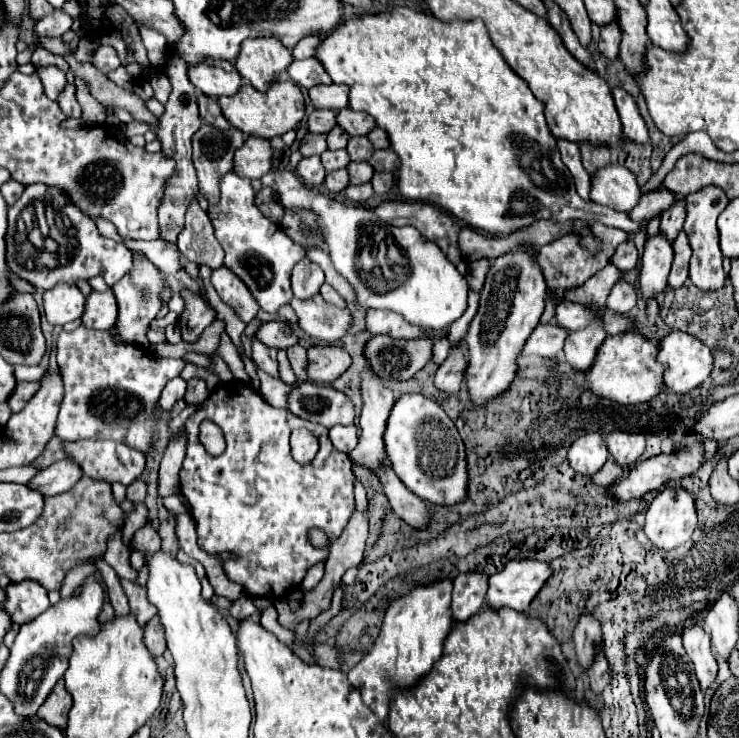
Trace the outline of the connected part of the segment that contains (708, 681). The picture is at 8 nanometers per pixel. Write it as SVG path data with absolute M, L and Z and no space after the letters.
M692 623L682 627L682 641L690 661L694 663L700 687L708 689L714 683L718 673L718 665L710 649L710 635L702 629L702 625Z

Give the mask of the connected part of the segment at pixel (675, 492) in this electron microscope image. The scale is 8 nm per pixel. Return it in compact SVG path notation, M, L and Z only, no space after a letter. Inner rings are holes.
M684 487L662 489L646 511L644 533L660 549L674 549L684 545L694 529L694 499Z

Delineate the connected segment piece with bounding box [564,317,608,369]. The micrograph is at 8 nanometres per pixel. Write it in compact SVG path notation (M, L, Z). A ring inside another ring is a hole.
M600 317L592 319L586 327L570 331L564 343L564 355L574 369L588 369L594 361L594 349L606 339Z

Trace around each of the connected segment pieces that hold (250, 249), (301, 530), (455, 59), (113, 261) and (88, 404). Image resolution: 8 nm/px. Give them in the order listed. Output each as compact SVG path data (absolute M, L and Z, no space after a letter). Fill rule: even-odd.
M228 171L220 179L220 199L216 205L208 207L208 217L214 225L216 239L226 251L224 265L244 281L260 309L266 313L276 313L278 307L292 299L288 281L290 269L304 257L304 253L290 237L286 237L284 231L278 229L276 223L260 213L254 197L256 191L252 189L250 179L242 179L234 171Z
M230 381L230 383L218 383L212 389L212 395L198 405L196 413L188 417L186 421L186 457L182 461L180 469L180 491L188 499L190 513L194 511L196 531L198 531L198 545L208 553L228 551L232 553L232 559L224 561L224 571L228 577L236 583L240 583L250 597L284 597L292 585L298 585L306 569L312 567L318 561L324 561L328 557L328 549L316 549L308 541L308 531L312 527L322 529L330 541L338 539L354 513L354 471L352 461L346 453L334 449L328 439L328 429L322 425L314 425L310 421L302 421L300 417L294 417L288 409L272 407L268 401L262 399L262 395L244 381ZM204 419L214 421L222 431L226 439L226 451L218 457L212 457L206 453L204 445L198 439L200 423ZM296 427L306 427L314 433L314 437L320 441L320 451L316 453L316 459L308 465L300 465L290 455L290 433Z
M394 7L384 13L368 13L342 21L322 39L314 57L332 81L350 87L350 109L370 113L378 127L388 133L390 145L402 161L398 189L406 199L430 201L468 227L494 237L510 235L538 219L586 219L622 231L640 231L642 223L630 221L626 213L584 201L576 193L570 171L558 157L542 103L498 55L480 19L444 23L422 11Z
M28 185L16 205L8 209L6 265L10 273L18 275L20 279L26 279L32 287L42 291L52 289L58 281L74 283L76 279L90 279L96 275L102 275L106 285L112 287L116 281L120 281L126 273L134 269L134 257L124 245L102 237L96 229L96 223L90 221L90 217L82 217L82 213L78 213L78 209L74 209L74 205L70 205L70 201L62 197L62 193L50 191L48 185Z
M84 325L70 333L60 333L56 359L66 391L54 435L62 441L112 439L146 453L156 423L154 415L160 417L160 409L156 409L154 403L158 401L164 385L180 375L186 365L184 359L158 357L148 349L118 343L114 339L114 329L96 331L86 329Z

